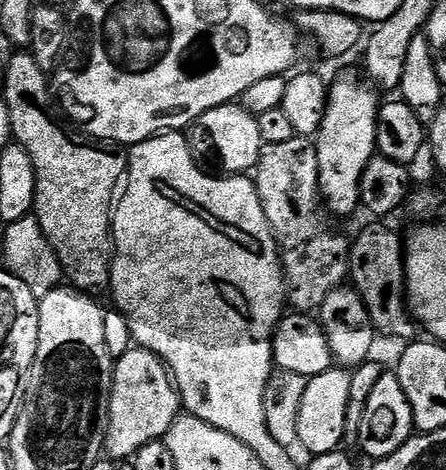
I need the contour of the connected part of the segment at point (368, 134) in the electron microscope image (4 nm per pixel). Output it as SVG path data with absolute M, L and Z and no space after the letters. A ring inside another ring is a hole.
M342 79L330 87L330 101L326 104L326 116L316 136L316 146L318 190L331 212L359 210L362 174L370 160L375 158L378 146L380 102L377 93L369 82L361 83L358 79Z

